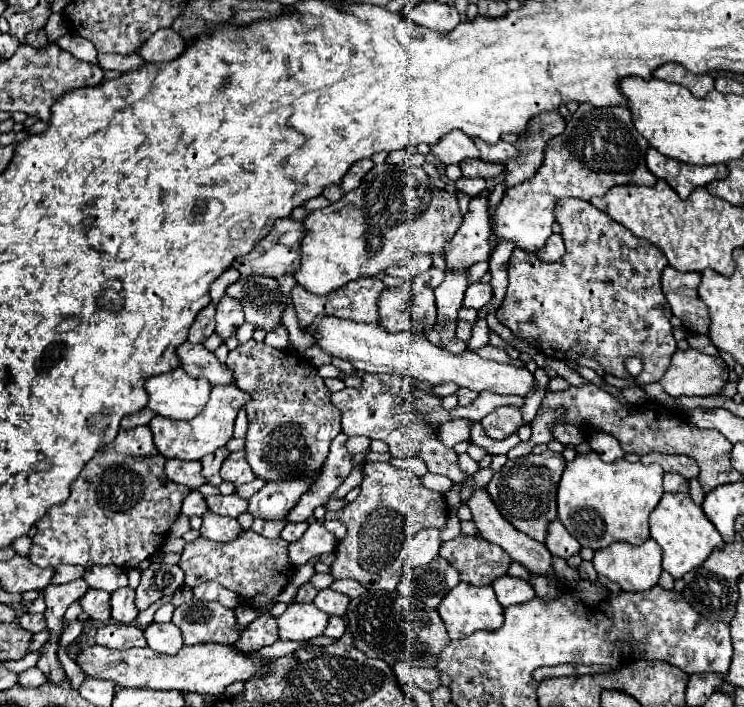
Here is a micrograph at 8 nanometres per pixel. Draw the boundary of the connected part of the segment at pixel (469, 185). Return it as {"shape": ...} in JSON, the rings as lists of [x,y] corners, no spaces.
{"shape":[[[458,178],[456,180],[456,188],[460,190],[460,192],[466,192],[466,194],[470,194],[470,196],[478,196],[480,192],[484,192],[484,188],[486,188],[486,182],[482,180],[482,178]]]}

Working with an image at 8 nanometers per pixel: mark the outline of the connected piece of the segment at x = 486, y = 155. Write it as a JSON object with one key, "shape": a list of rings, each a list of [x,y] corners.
{"shape":[[[474,140],[474,144],[480,150],[480,158],[486,162],[506,162],[510,156],[518,156],[518,150],[504,140],[500,140],[496,144],[486,144],[484,140]]]}

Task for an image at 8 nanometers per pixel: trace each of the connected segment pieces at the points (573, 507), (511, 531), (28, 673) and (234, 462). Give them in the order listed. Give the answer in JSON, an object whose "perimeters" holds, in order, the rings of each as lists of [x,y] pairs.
{"perimeters":[[[[596,452],[578,454],[566,464],[558,484],[558,520],[582,546],[592,550],[606,548],[612,542],[644,544],[650,538],[648,516],[664,494],[662,474],[664,470],[658,464],[630,464],[624,458],[604,462]]],[[[476,488],[466,504],[468,504],[470,510],[472,510],[472,520],[474,520],[474,524],[476,524],[476,528],[478,528],[478,532],[480,532],[482,538],[486,538],[488,542],[498,544],[504,552],[510,554],[512,560],[524,564],[524,566],[526,566],[530,572],[534,572],[534,574],[550,574],[550,572],[554,572],[554,570],[552,570],[552,554],[544,548],[544,544],[532,540],[530,536],[518,532],[512,524],[508,524],[508,520],[506,520],[506,518],[498,512],[498,508],[494,506],[494,502],[492,502],[490,494],[486,492],[486,488]]],[[[28,668],[18,676],[18,684],[24,688],[36,688],[40,684],[44,684],[48,678],[44,672],[40,672],[38,668]]],[[[232,452],[220,468],[222,480],[230,480],[234,486],[242,486],[254,480],[254,472],[250,472],[250,464],[246,462],[246,452]]]]}

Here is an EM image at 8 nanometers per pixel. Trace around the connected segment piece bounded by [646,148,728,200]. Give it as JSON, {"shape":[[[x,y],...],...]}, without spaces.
{"shape":[[[648,148],[646,152],[646,166],[654,176],[666,180],[684,200],[690,196],[694,188],[706,186],[712,180],[728,176],[726,166],[690,166],[690,164],[672,160],[668,156],[662,156],[654,148]]]}

